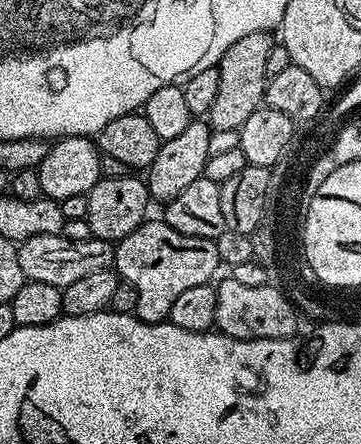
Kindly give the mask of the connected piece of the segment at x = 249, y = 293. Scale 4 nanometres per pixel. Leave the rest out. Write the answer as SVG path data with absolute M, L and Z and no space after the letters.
M226 277L223 283L219 282L217 284L217 289L216 321L214 325L223 335L233 339L288 339L299 334L299 312L280 288L271 286L270 283L265 283L264 285L244 285L232 277Z

